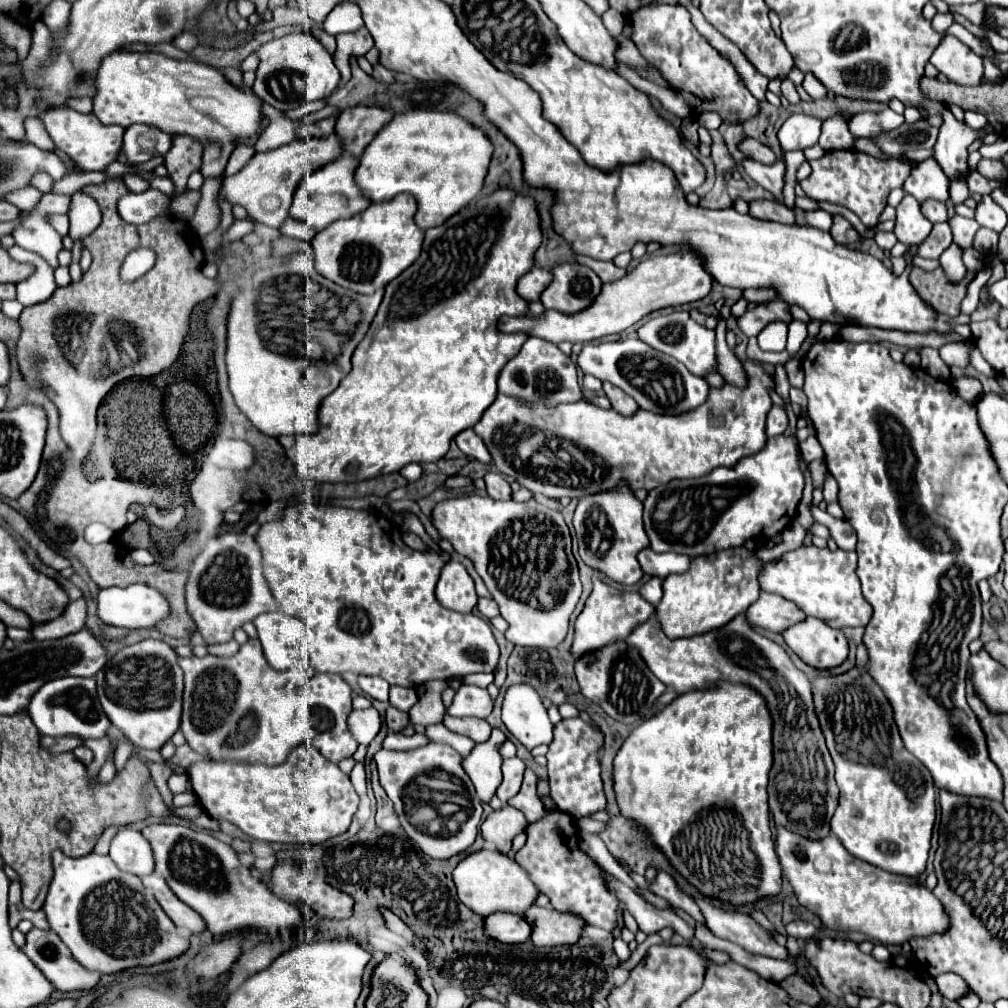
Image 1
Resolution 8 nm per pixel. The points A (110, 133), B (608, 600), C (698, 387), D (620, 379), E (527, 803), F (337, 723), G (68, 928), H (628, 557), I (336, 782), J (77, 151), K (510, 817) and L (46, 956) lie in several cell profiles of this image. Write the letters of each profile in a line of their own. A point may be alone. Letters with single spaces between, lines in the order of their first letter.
A J
B
C D
E
F
G
H
I
K
L

